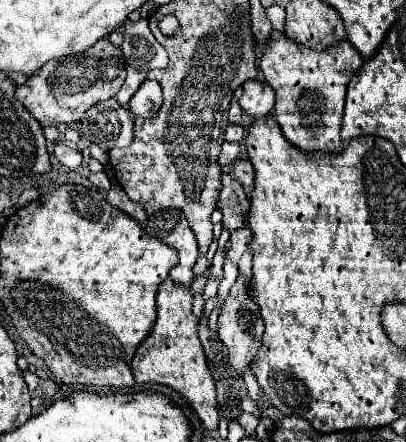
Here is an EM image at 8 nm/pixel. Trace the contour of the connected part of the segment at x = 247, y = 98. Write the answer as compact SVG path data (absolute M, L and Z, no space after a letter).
M248 80L244 84L244 94L240 98L240 106L248 116L252 116L256 120L264 120L272 114L274 94L264 82Z

